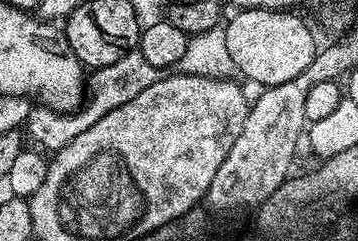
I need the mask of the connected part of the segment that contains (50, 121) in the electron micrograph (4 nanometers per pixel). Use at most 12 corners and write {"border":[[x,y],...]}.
{"border":[[136,48],[87,77],[79,110],[31,105],[25,133],[59,150],[158,77]]}

